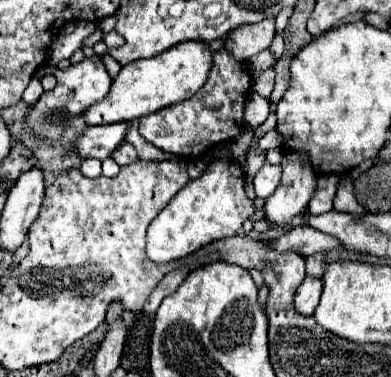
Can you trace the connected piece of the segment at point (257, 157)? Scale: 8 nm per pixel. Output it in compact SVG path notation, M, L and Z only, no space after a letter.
M258 149L256 153L250 153L248 155L248 171L246 171L246 195L250 199L256 199L256 193L254 193L254 187L252 187L252 179L254 179L254 171L258 171L264 163L264 153Z

